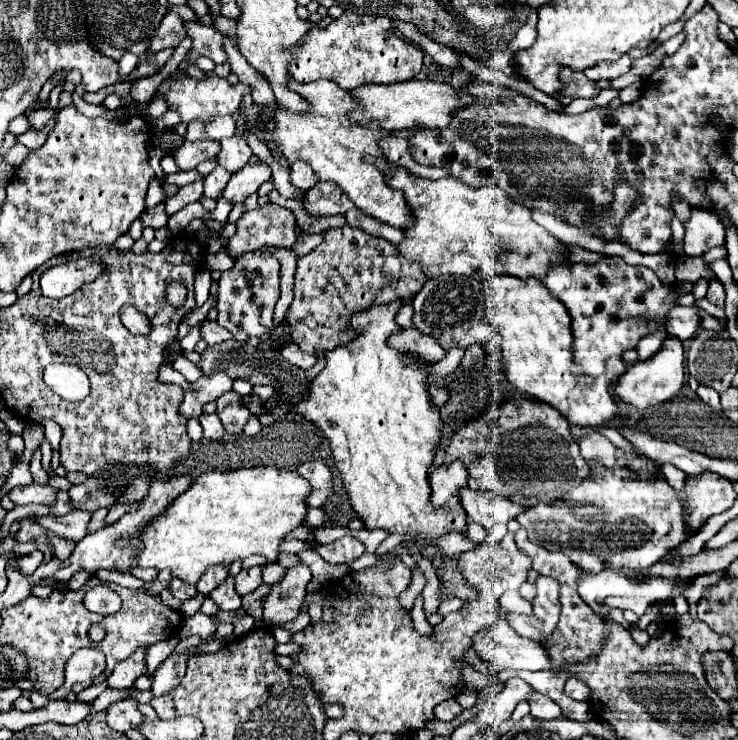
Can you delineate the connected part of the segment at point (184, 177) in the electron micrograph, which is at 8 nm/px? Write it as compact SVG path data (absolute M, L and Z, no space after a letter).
M196 170L192 172L176 172L176 174L166 174L164 180L170 182L170 184L176 184L176 186L184 186L184 184L190 184L194 180L202 180L204 176L200 176Z

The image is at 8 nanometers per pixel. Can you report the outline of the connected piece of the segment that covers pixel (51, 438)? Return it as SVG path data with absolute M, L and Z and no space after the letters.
M46 420L46 422L44 422L44 436L46 436L46 440L52 444L52 448L58 450L60 436L62 436L62 428L60 428L54 420Z

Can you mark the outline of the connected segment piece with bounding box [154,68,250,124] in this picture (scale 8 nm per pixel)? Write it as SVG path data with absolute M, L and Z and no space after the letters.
M174 70L164 82L156 88L154 96L162 96L168 104L168 110L174 110L180 114L182 122L192 122L192 120L210 120L214 114L234 114L240 108L240 100L244 94L250 94L250 88L244 84L232 86L226 78L220 76L210 76L206 80L194 80L186 72Z

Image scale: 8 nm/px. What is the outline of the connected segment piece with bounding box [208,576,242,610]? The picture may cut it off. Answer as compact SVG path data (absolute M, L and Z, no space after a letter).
M230 576L224 582L220 582L208 596L218 604L220 610L238 610L238 608L242 608L240 596L234 590L234 580Z

